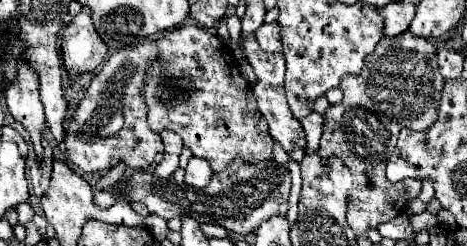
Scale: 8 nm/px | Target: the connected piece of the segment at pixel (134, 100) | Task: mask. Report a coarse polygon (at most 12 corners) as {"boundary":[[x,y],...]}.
{"boundary":[[149,40],[111,54],[65,132],[79,170],[149,168]]}

